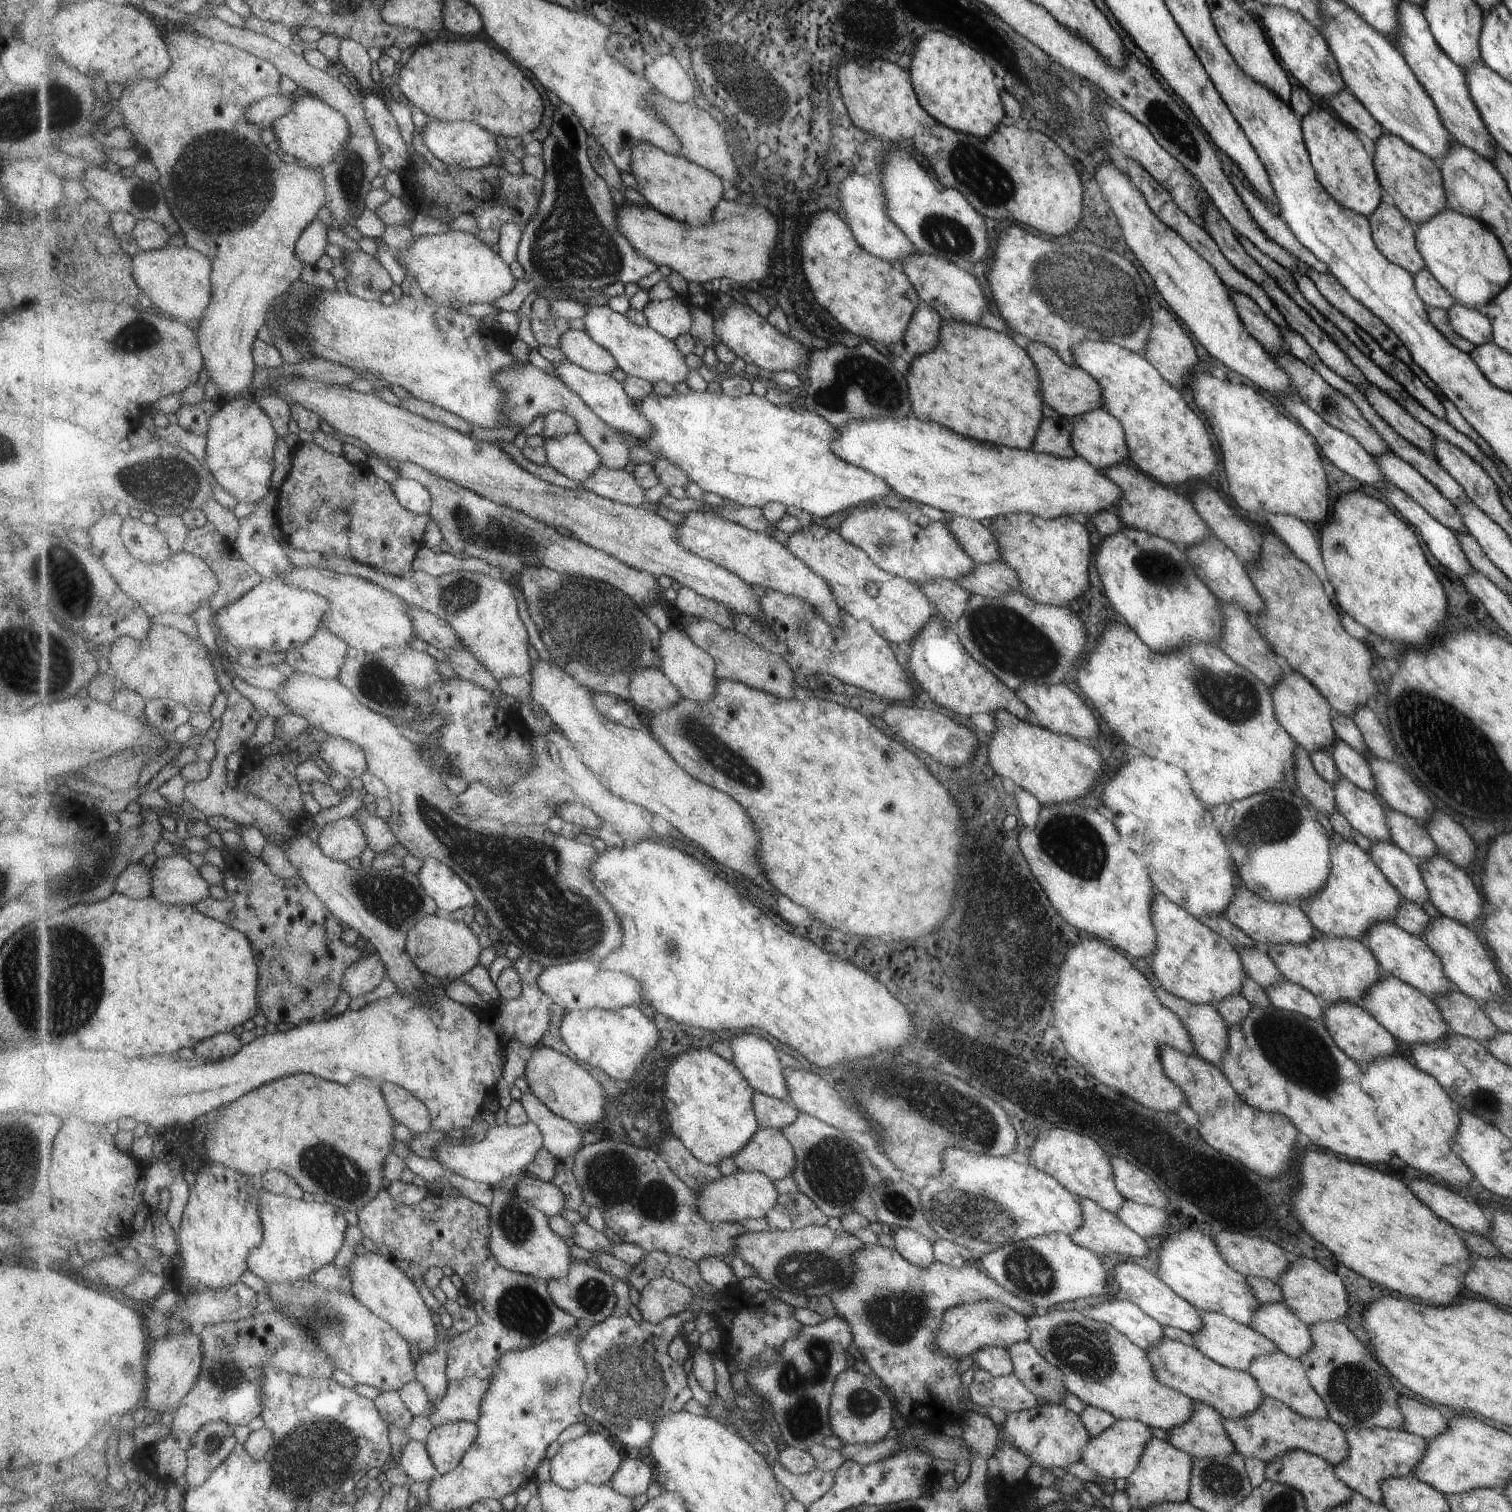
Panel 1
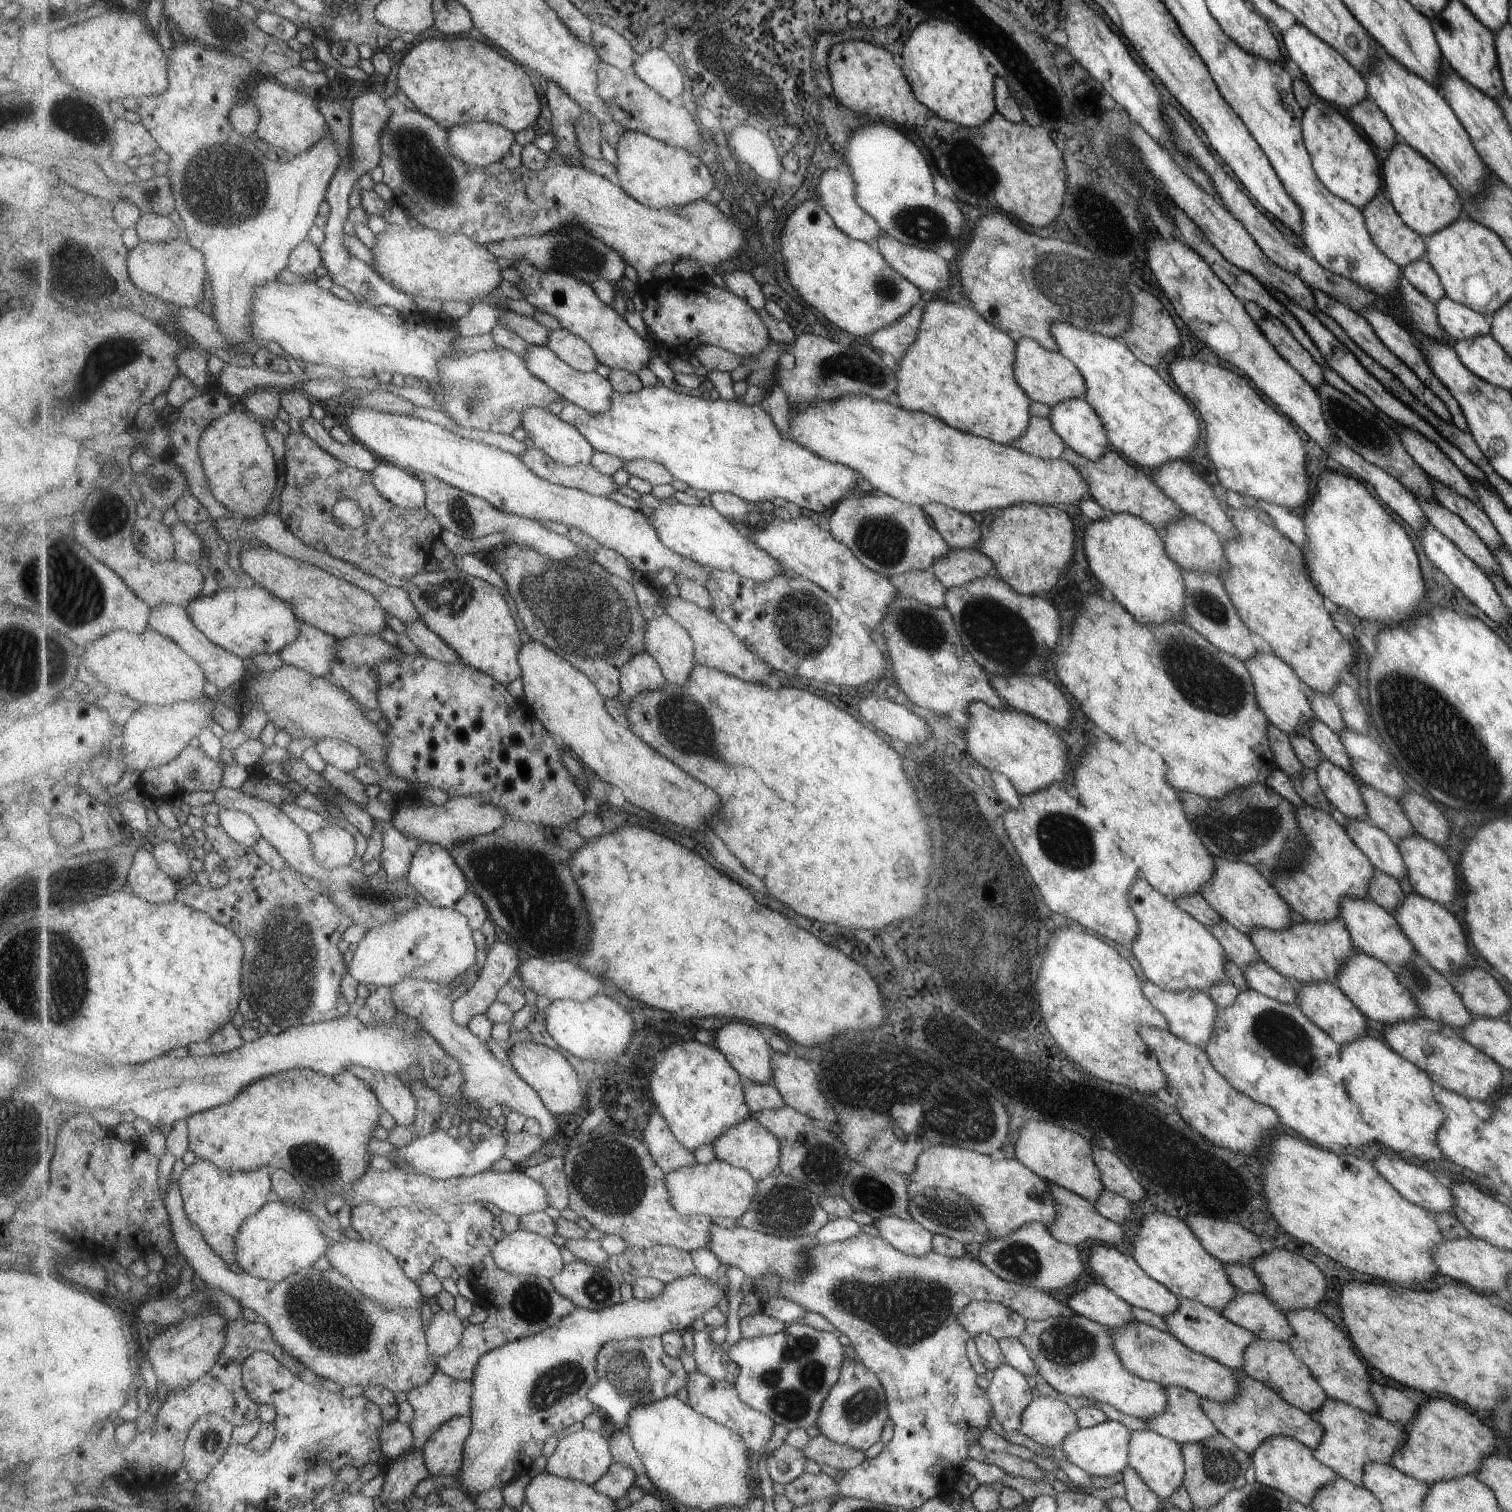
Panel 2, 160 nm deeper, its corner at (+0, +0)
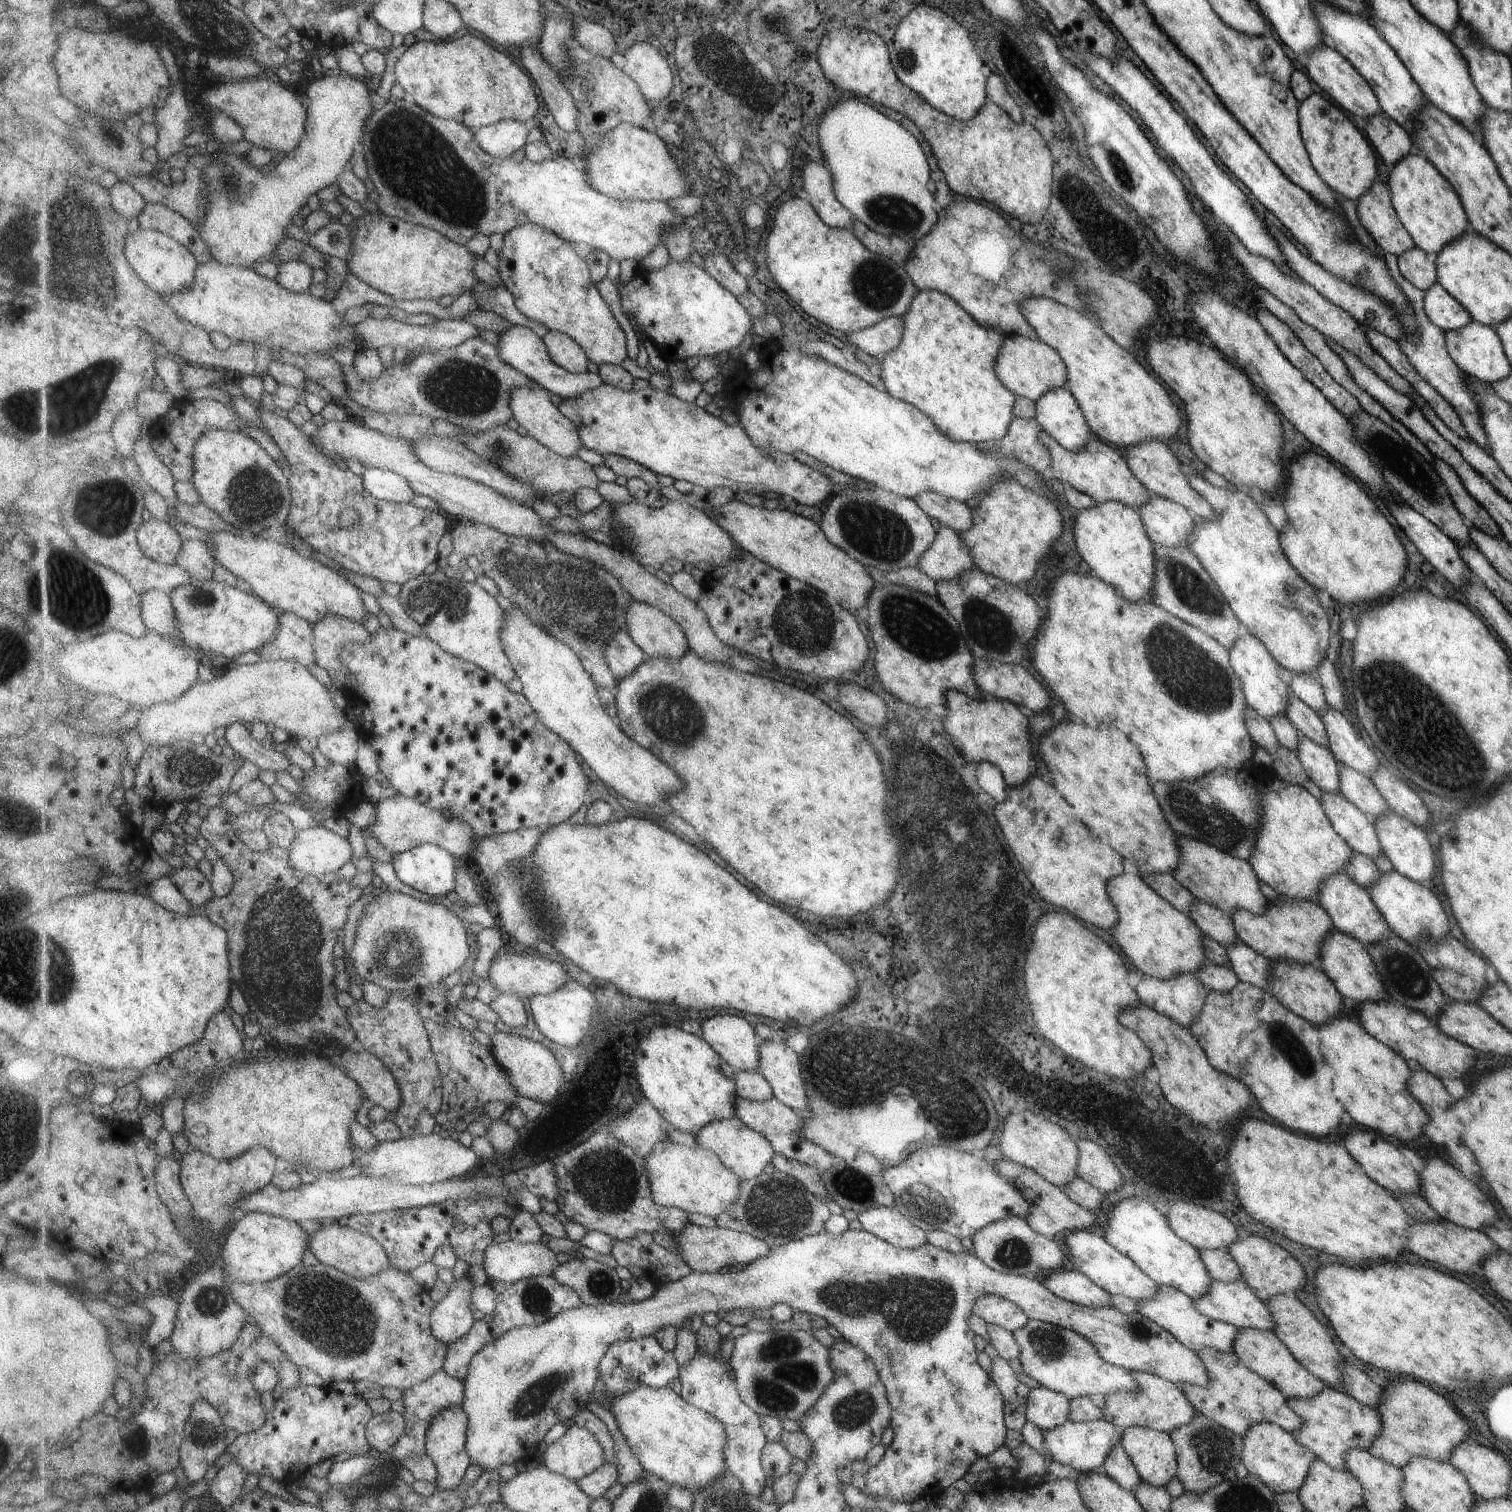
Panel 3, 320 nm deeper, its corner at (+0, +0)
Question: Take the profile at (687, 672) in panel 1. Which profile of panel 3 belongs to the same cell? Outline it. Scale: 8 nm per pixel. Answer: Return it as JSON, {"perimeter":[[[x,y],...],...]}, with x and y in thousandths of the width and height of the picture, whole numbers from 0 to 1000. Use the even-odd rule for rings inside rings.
{"perimeter":[[[419,396],[415,403],[414,411],[415,418],[430,435],[440,434],[442,436],[449,437],[456,429],[454,418],[450,413],[433,400]]]}

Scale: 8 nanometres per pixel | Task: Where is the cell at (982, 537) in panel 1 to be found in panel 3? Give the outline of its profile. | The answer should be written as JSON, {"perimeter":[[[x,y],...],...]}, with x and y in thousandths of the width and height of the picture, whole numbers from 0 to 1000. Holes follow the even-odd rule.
{"perimeter":[[[610,325],[603,329],[614,342],[618,343],[622,348],[628,349],[633,353],[643,347],[642,336],[638,332],[627,330],[617,325]]]}

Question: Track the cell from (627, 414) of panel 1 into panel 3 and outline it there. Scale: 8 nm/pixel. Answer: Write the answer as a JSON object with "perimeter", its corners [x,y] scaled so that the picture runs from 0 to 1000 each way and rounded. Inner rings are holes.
{"perimeter":[[[339,215],[331,222],[329,233],[331,236],[338,242],[343,243],[346,247],[351,249],[353,253],[361,257],[364,260],[371,262],[372,264],[381,264],[386,263],[388,259],[399,253],[396,247],[386,246],[378,247],[371,243],[364,237],[360,223],[357,223],[351,216],[347,215]]]}

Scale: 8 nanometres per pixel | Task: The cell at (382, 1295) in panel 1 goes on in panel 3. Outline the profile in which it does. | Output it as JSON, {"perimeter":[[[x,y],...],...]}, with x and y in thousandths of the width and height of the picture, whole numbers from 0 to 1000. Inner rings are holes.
{"perimeter":[[[220,807],[213,809],[212,812],[205,817],[204,825],[210,835],[226,840],[237,846],[247,844],[254,839],[260,837],[258,835],[258,830],[251,820],[248,820],[248,818],[241,815],[238,815],[228,808]]]}

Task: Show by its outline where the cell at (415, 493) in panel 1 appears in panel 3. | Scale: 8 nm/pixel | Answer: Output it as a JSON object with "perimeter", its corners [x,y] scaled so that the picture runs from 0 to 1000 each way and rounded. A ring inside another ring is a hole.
{"perimeter":[[[243,310],[240,313],[241,322],[252,331],[261,333],[272,333],[274,325],[269,315],[253,310]]]}

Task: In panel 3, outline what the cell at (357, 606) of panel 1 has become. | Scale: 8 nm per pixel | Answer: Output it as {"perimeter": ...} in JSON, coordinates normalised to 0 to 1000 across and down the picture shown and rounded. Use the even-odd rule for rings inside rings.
{"perimeter":[[[161,352],[139,353],[140,366],[154,380],[160,382],[170,393],[187,405],[192,405],[206,411],[208,413],[214,407],[224,407],[238,411],[243,406],[239,397],[239,391],[233,386],[207,370],[200,368],[195,362],[175,355],[165,354]]]}

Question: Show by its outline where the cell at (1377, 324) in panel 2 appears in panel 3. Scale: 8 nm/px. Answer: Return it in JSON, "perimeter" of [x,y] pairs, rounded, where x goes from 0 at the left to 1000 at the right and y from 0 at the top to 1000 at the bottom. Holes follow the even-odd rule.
{"perimeter":[[[917,167],[915,168],[916,176],[919,183],[923,186],[925,191],[929,194],[931,198],[933,200],[933,204],[936,210],[936,220],[933,223],[928,223],[925,224],[925,228],[928,232],[928,234],[932,237],[937,247],[945,255],[947,255],[959,268],[961,271],[965,274],[965,278],[967,279],[968,283],[970,285],[970,288],[976,292],[981,298],[985,300],[985,296],[983,292],[982,285],[980,284],[980,279],[979,277],[979,272],[978,272],[978,267],[972,263],[972,259],[970,256],[968,252],[968,246],[960,238],[956,232],[956,228],[955,226],[955,220],[950,217],[946,212],[941,205],[941,192],[936,190],[935,188],[932,188],[928,183],[927,183],[924,176],[924,169]]]}

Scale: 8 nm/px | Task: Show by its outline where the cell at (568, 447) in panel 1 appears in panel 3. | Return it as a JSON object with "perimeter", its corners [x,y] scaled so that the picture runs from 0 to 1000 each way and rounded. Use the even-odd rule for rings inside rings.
{"perimeter":[[[354,253],[352,256],[341,256],[338,263],[339,276],[349,284],[349,287],[362,294],[366,299],[373,302],[380,302],[381,299],[386,295],[386,290],[380,278],[375,276],[369,268],[366,267],[364,261],[361,257]]]}

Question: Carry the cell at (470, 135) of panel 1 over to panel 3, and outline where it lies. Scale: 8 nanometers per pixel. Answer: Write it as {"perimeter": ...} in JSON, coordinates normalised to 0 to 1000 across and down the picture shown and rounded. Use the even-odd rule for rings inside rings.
{"perimeter":[[[334,79],[314,86],[317,96],[328,104],[337,104],[349,97],[351,81]]]}

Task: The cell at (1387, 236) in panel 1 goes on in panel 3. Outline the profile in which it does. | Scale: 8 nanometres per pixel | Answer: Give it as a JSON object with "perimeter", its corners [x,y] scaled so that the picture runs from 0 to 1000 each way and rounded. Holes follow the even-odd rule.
{"perimeter":[[[909,120],[897,132],[899,147],[915,167],[924,169],[935,163],[933,154],[928,151],[927,146],[920,138],[917,122]]]}

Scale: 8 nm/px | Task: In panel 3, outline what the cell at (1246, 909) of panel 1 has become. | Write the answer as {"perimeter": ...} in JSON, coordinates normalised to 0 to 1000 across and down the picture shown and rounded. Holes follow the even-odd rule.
{"perimeter":[[[777,552],[776,557],[779,559],[779,571],[774,577],[774,579],[785,588],[792,596],[796,596],[808,602],[813,606],[815,602],[825,601],[832,605],[838,599],[838,595],[833,589],[832,580],[826,569],[804,561],[804,559],[789,554]]]}

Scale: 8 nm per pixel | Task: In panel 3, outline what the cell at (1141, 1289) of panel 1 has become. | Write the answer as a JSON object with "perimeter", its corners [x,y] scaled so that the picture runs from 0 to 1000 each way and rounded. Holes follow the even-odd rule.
{"perimeter":[[[710,813],[710,815],[706,815],[703,819],[704,824],[707,826],[708,837],[711,837],[711,841],[714,840],[728,853],[735,856],[741,856],[751,860],[762,859],[765,856],[766,850],[747,831],[741,829],[737,823],[732,823],[732,821],[726,816],[726,814]]]}

